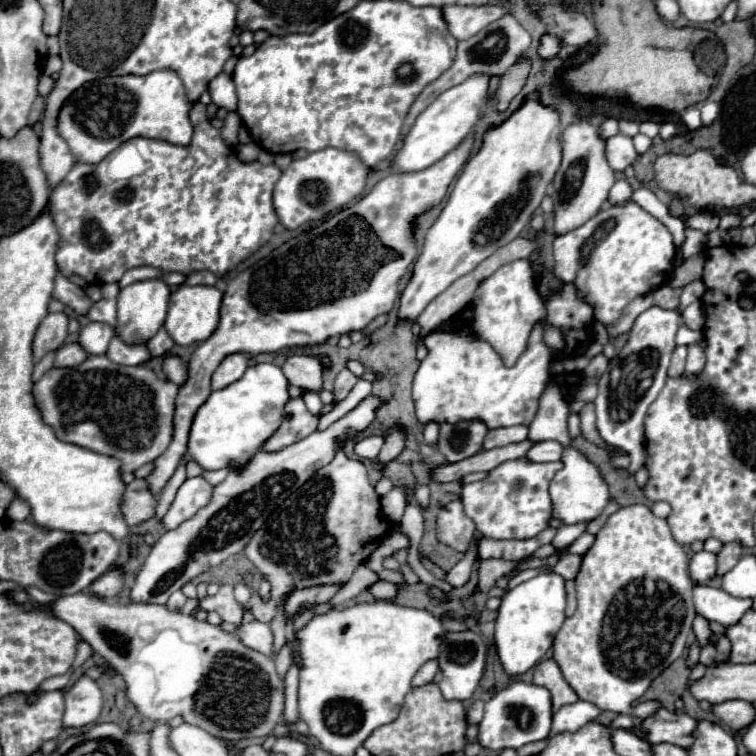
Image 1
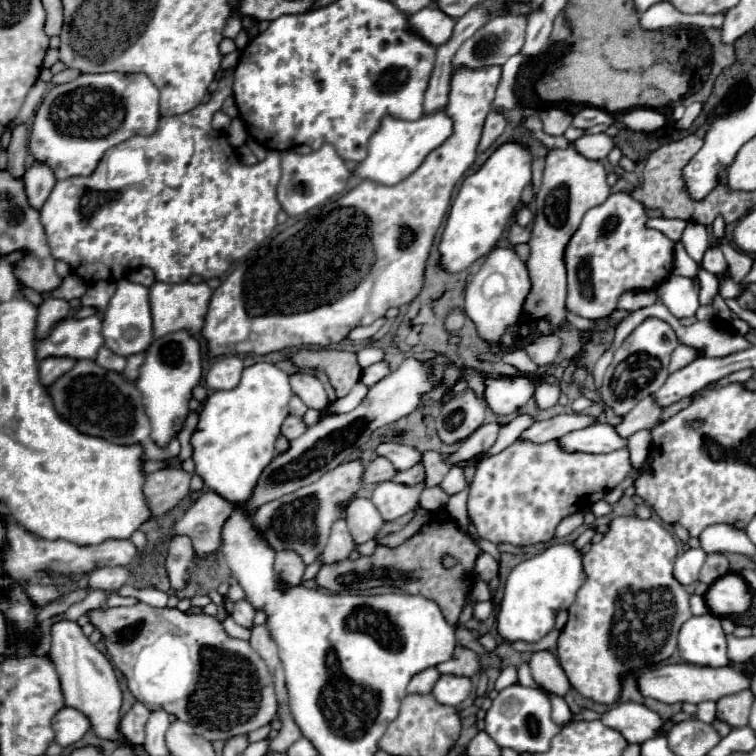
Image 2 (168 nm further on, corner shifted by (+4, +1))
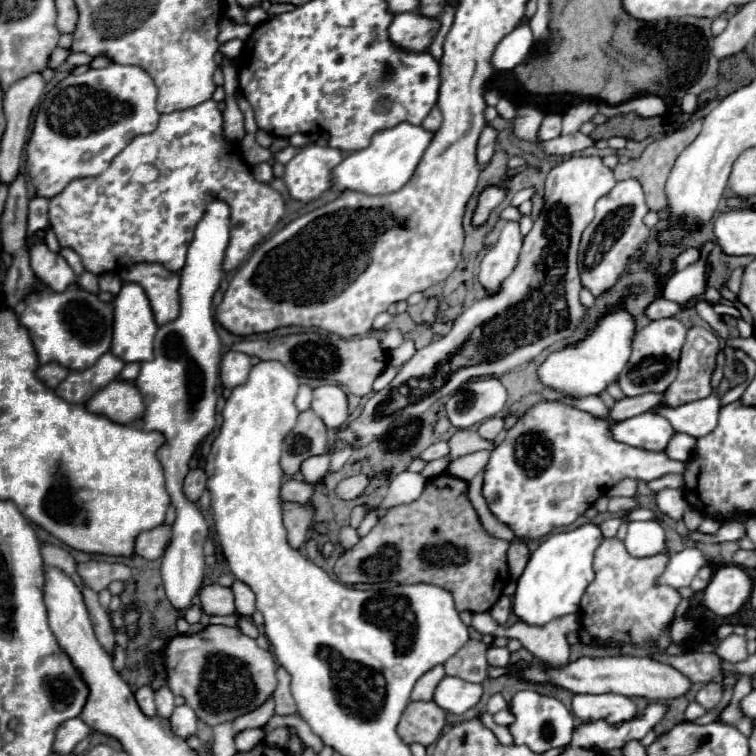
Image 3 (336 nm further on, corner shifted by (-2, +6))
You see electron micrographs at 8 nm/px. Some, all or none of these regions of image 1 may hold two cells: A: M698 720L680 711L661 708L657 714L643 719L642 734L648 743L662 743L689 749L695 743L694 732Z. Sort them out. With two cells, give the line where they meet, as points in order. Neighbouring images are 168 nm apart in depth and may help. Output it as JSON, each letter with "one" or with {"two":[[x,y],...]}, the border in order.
{"A":"one"}

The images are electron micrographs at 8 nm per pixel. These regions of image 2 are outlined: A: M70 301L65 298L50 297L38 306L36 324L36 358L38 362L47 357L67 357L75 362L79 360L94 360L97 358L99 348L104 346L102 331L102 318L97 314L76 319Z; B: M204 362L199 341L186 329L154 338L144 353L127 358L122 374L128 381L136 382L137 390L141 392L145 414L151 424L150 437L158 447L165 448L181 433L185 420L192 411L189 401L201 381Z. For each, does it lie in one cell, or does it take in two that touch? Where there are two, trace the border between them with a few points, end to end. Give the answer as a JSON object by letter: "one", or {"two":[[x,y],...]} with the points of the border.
{"A":{"two":[[72,315],[59,320],[42,338],[36,340]]},"B":{"two":[[144,353],[143,362],[139,367],[136,381]]}}

